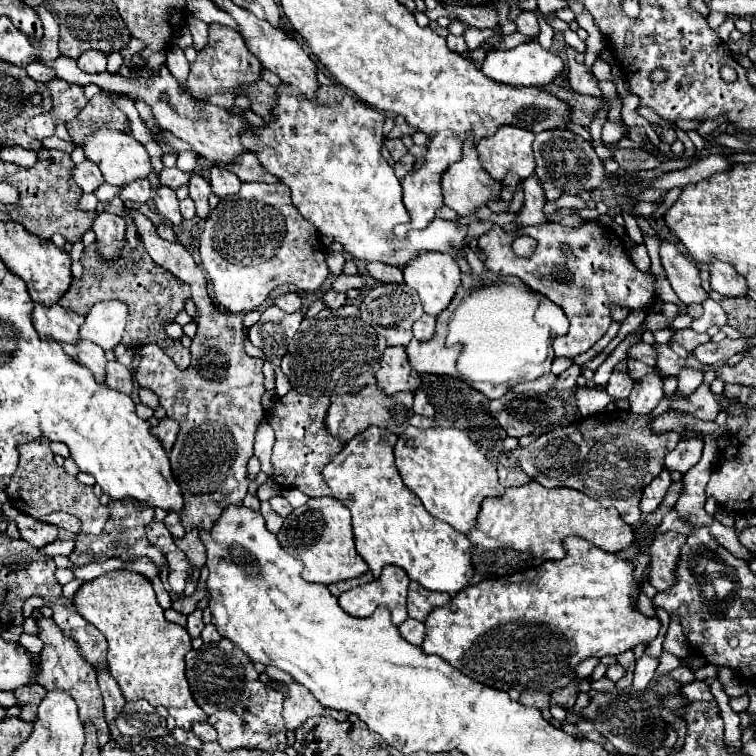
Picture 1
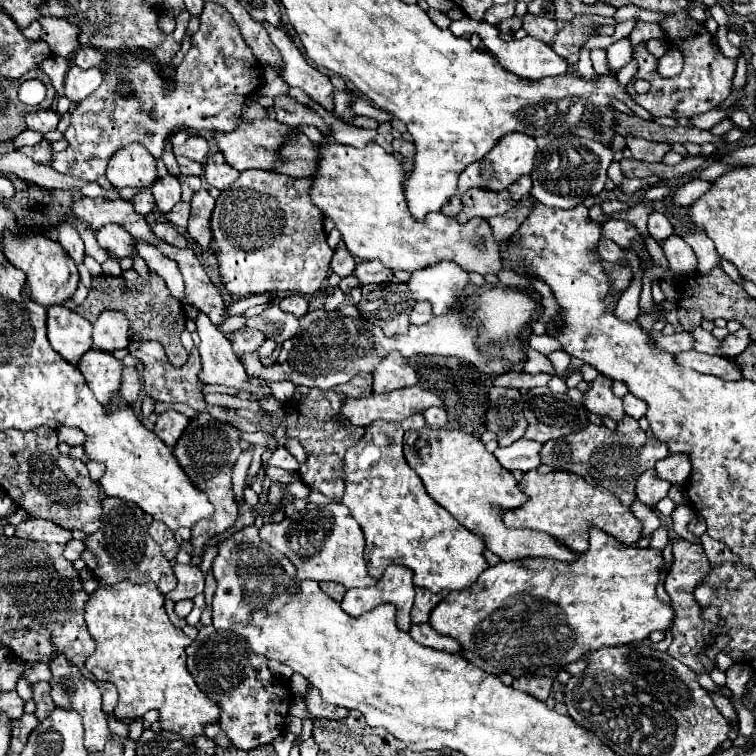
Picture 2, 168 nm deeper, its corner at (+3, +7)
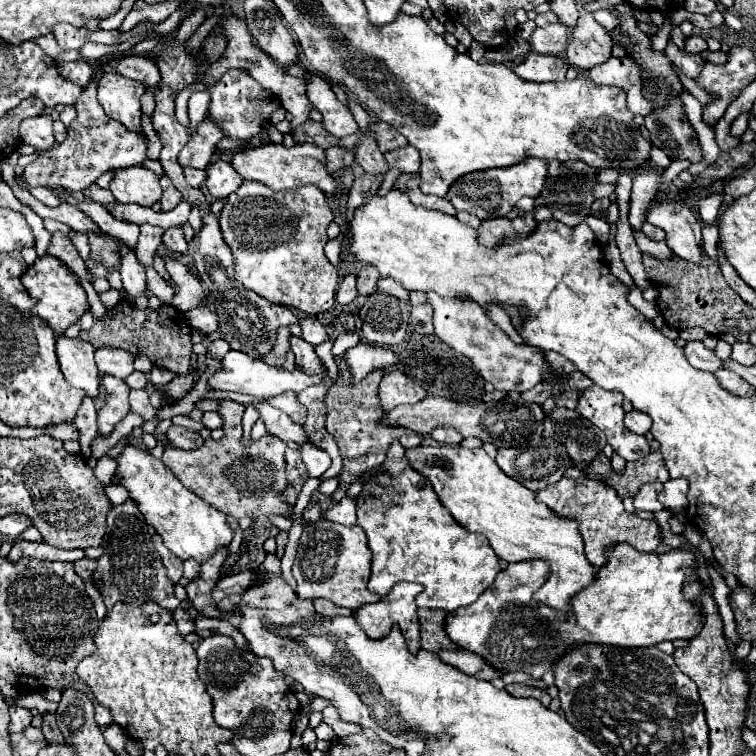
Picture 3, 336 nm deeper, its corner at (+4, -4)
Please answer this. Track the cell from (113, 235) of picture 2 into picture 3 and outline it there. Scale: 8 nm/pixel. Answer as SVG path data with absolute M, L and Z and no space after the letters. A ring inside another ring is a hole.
M123 248L123 264L119 268L121 272L121 280L123 280L123 288L127 290L129 296L145 296L147 292L147 276L145 276L145 268L137 262L135 252Z

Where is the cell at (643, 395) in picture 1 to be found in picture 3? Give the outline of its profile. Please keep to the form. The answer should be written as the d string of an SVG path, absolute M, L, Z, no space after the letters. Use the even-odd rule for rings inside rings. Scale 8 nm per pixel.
M633 410L633 412L625 414L625 426L635 434L645 434L651 428L651 420L647 418L647 414Z

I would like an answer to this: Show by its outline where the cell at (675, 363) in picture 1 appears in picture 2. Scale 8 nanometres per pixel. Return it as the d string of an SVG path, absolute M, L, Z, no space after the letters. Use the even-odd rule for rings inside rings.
M684 351L676 355L676 363L680 367L688 367L700 373L708 373L708 375L716 375L720 379L726 381L738 381L742 379L740 371L734 367L734 363L722 355L708 355L708 353L700 353L700 351Z

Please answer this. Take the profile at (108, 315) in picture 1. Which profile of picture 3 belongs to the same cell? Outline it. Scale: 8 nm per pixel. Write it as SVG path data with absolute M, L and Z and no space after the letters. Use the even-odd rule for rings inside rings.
M99 348L95 352L95 362L101 376L109 374L115 378L127 378L133 372L133 360L133 354L119 348Z

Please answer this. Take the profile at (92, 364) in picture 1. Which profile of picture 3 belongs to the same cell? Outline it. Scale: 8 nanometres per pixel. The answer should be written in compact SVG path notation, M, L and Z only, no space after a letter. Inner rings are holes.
M103 376L103 386L107 404L99 410L97 424L99 434L109 436L117 422L121 422L129 414L129 386L115 376Z

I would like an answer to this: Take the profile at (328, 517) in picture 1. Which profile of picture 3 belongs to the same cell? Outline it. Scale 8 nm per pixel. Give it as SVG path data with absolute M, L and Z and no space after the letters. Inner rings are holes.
M319 520L303 528L301 544L297 548L297 558L293 564L293 578L297 580L299 598L325 598L337 606L357 610L363 604L379 602L381 596L367 590L371 574L371 550L367 546L367 536L359 526L333 524L329 520Z

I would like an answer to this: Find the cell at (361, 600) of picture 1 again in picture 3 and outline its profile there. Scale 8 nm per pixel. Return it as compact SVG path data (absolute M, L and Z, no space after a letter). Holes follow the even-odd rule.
M399 582L391 592L389 596L383 596L379 602L375 604L365 604L361 606L359 610L355 610L355 620L359 622L359 626L365 630L365 634L373 640L381 640L385 638L393 626L399 626L405 640L407 640L407 646L409 650L415 654L421 650L421 644L419 644L419 618L417 618L417 606L415 606L415 596L423 592L423 586L419 584L413 584L413 582Z

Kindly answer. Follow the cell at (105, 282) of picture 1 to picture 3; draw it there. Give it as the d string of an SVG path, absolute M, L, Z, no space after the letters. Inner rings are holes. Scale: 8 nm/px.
M121 300L115 308L115 318L107 318L103 322L95 322L95 326L87 332L81 332L79 336L85 342L91 342L93 348L103 348L103 346L113 346L113 348L123 348L131 352L133 356L147 356L155 366L163 366L179 376L189 372L189 360L191 360L191 326L185 316L185 312L179 312L171 306L161 306L159 310L147 310L147 308L137 308L133 302Z

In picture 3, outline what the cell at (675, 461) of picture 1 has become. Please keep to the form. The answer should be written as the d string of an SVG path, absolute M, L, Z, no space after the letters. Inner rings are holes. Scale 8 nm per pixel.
M685 478L669 480L669 482L665 482L665 490L659 494L659 502L669 512L679 514L687 508L687 490L689 490L689 484Z

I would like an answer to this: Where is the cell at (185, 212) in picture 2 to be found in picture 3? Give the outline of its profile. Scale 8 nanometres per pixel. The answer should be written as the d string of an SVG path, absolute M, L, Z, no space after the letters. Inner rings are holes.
M179 228L165 230L165 234L163 234L163 246L167 250L171 250L171 252L185 254L187 252L187 242L183 238L183 230L179 230Z

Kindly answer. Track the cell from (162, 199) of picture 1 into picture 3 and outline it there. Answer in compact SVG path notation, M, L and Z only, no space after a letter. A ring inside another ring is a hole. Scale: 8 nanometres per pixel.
M161 176L161 186L163 186L161 206L163 206L163 210L165 210L165 212L167 212L167 210L173 210L173 208L179 204L179 200L181 200L179 190L171 184L171 180L167 180L167 176Z

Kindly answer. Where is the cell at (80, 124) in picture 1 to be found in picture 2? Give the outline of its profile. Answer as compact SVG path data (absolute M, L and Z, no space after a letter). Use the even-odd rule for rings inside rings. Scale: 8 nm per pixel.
M218 3L204 5L200 29L192 35L192 47L170 77L160 77L160 69L144 61L138 51L122 53L120 61L116 61L116 55L108 55L106 61L108 69L104 71L100 89L80 101L72 111L70 125L64 133L64 139L70 143L68 149L52 155L52 167L58 173L80 177L82 181L96 181L104 175L114 151L132 141L142 143L160 159L168 133L184 127L194 131L232 131L244 101L260 87L260 65L252 49L248 49L248 43L240 37L232 15ZM120 75L132 89L136 87L132 97L120 97L120 93L116 93Z

